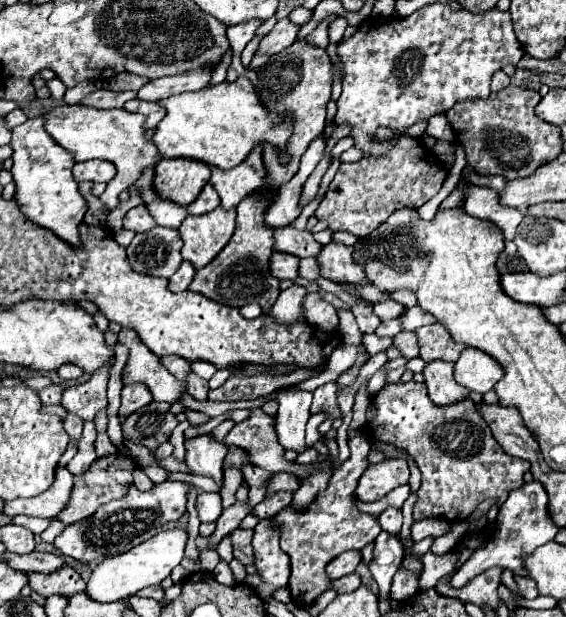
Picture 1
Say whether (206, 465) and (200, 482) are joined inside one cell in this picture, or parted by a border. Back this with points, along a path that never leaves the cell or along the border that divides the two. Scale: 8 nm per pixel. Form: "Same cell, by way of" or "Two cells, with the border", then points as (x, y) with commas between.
Two cells, with the border (192, 474), (200, 476), (209, 476), (211, 479), (214, 479), (216, 482), (218, 482), (219, 485), (221, 485)

